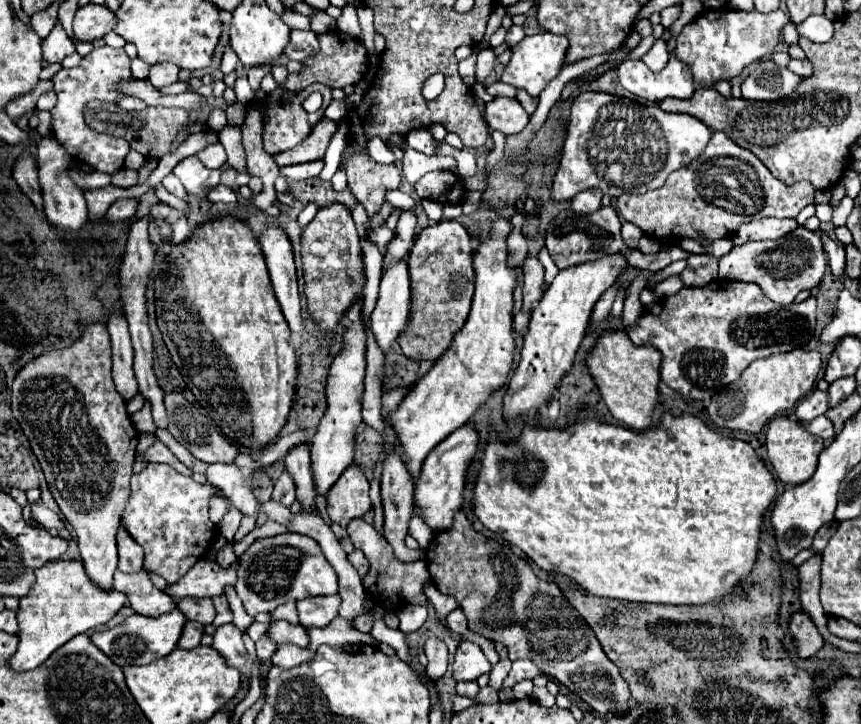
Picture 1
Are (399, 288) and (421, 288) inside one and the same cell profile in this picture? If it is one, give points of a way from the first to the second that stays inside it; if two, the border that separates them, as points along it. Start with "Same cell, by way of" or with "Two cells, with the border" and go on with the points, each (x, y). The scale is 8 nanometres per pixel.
Two cells, with the border (408, 260), (409, 276), (411, 279), (410, 314), (408, 324)

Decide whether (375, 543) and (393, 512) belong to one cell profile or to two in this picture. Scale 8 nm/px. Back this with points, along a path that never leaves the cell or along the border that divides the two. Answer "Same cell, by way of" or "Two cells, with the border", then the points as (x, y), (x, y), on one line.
Two cells, with the border (382, 531), (383, 536), (393, 547), (397, 560), (404, 563), (425, 560)

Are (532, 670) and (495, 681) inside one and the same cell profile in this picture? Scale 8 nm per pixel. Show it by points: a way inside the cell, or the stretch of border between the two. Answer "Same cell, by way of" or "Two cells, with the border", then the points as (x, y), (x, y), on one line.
Two cells, with the border (503, 688), (504, 679), (508, 676), (509, 670), (511, 669), (513, 662)

